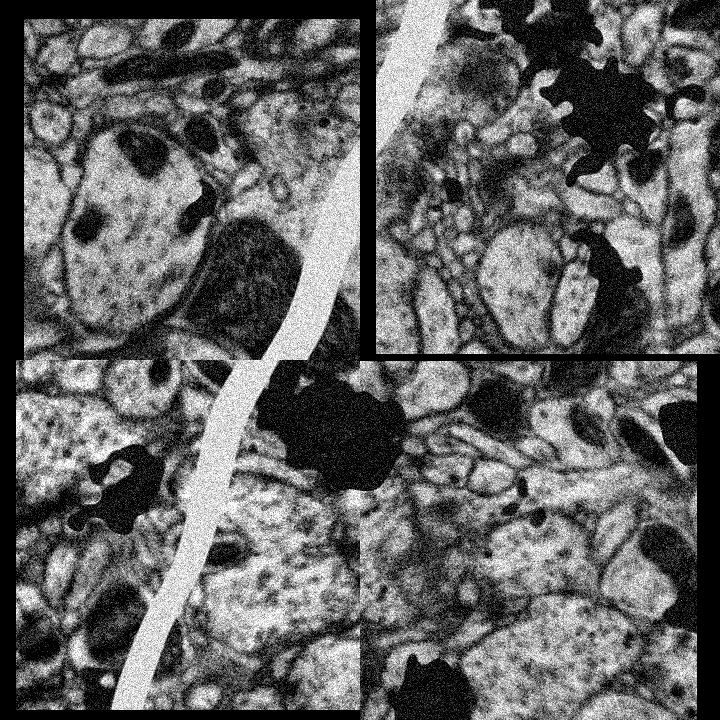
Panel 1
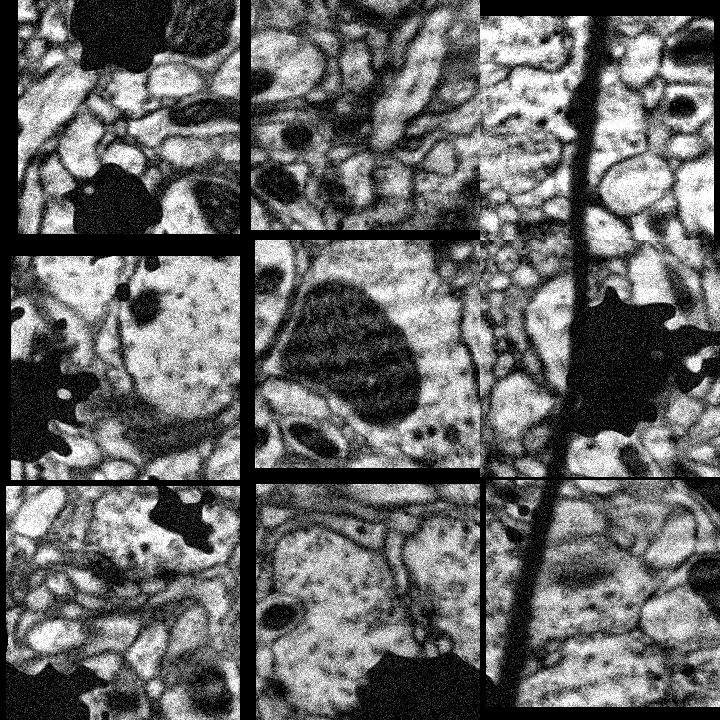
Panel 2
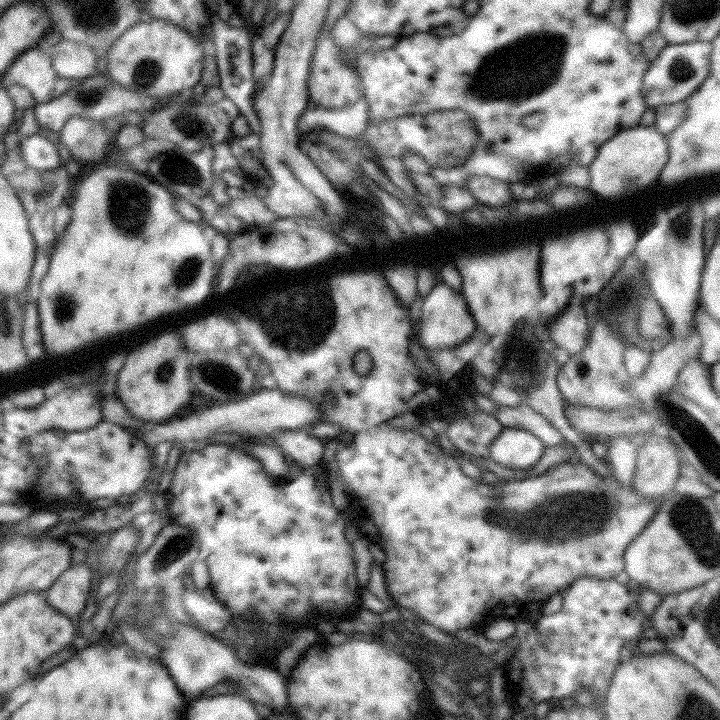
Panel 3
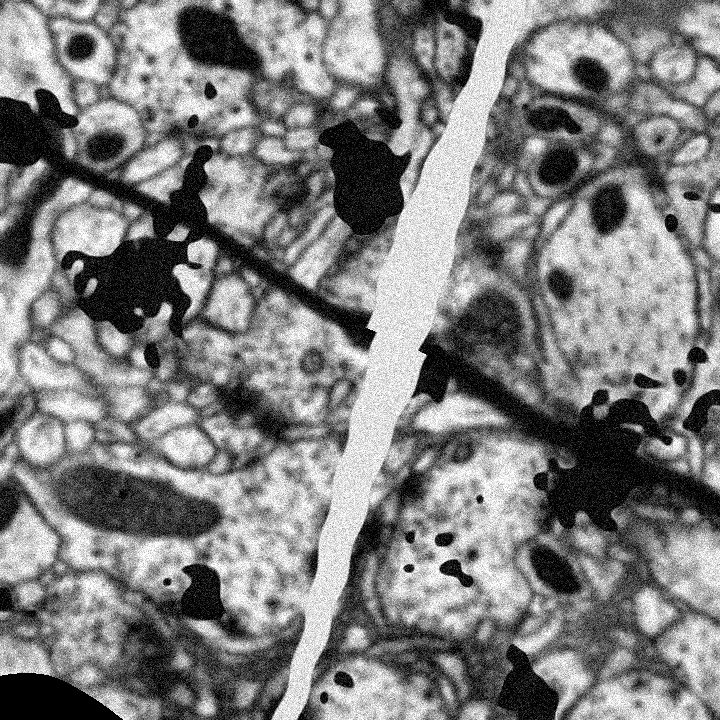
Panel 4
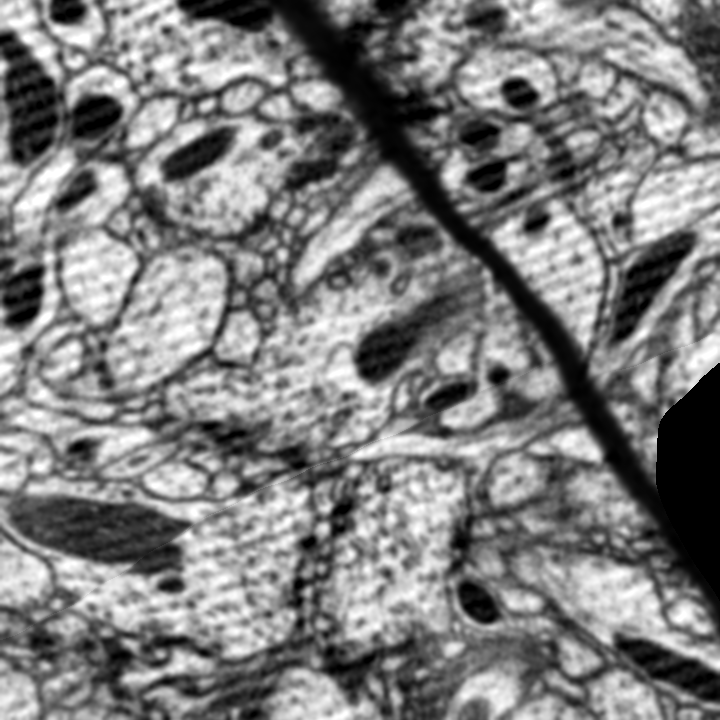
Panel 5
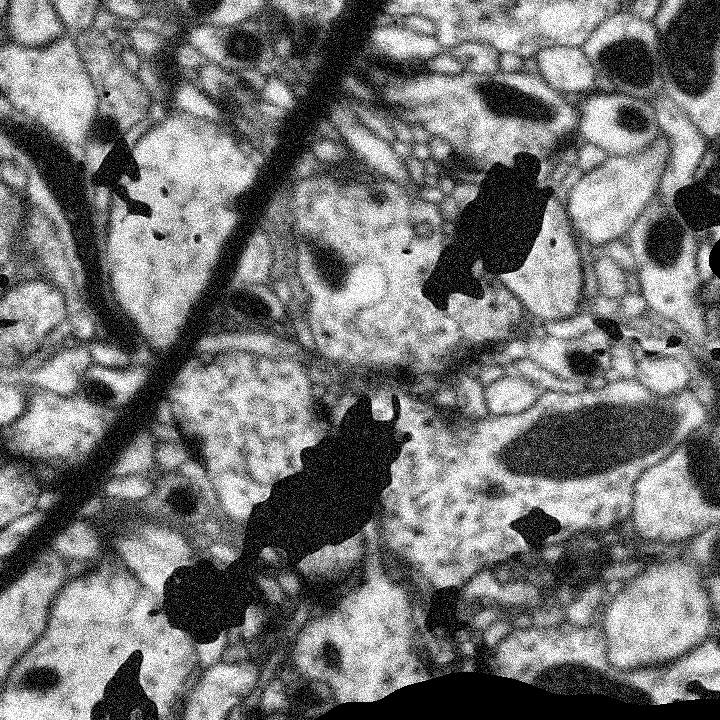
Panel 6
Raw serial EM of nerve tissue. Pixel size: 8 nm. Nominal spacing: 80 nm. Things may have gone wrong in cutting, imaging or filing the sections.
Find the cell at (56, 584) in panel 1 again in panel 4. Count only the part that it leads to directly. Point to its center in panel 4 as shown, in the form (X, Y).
(652, 611)

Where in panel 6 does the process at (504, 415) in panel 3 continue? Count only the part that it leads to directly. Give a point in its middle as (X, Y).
(531, 368)

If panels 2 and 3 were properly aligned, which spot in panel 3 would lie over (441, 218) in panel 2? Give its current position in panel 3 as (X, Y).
(358, 210)

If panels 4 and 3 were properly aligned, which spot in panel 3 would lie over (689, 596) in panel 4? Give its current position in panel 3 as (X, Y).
(34, 588)

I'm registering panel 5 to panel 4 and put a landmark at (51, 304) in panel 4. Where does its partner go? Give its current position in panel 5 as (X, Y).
(50, 344)

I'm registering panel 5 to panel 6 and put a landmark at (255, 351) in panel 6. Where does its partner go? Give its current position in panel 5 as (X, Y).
(400, 450)

